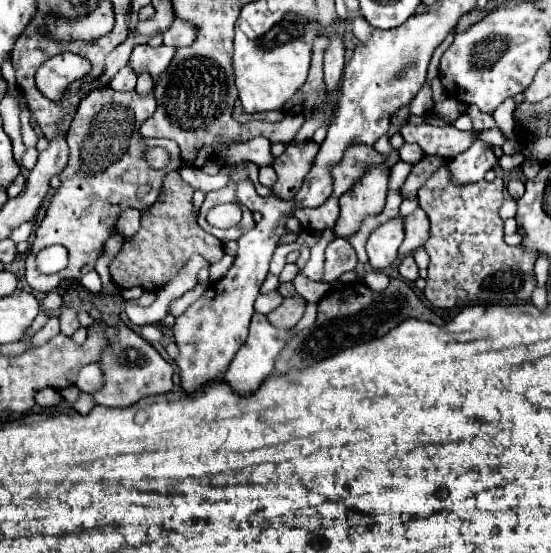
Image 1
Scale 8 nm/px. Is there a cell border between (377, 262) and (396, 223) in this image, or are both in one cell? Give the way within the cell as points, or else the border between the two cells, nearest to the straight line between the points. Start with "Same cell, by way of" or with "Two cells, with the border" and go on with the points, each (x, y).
Same cell, by way of (380, 255)

